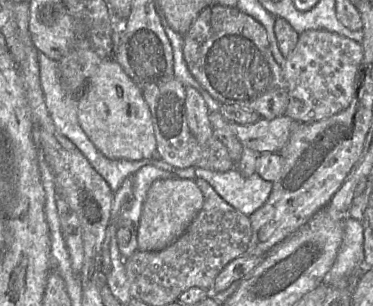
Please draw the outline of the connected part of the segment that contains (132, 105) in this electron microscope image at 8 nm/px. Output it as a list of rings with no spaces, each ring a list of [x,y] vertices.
[[[115,59],[102,62],[77,98],[81,128],[95,147],[109,159],[144,160],[156,155],[152,116],[141,89]]]

